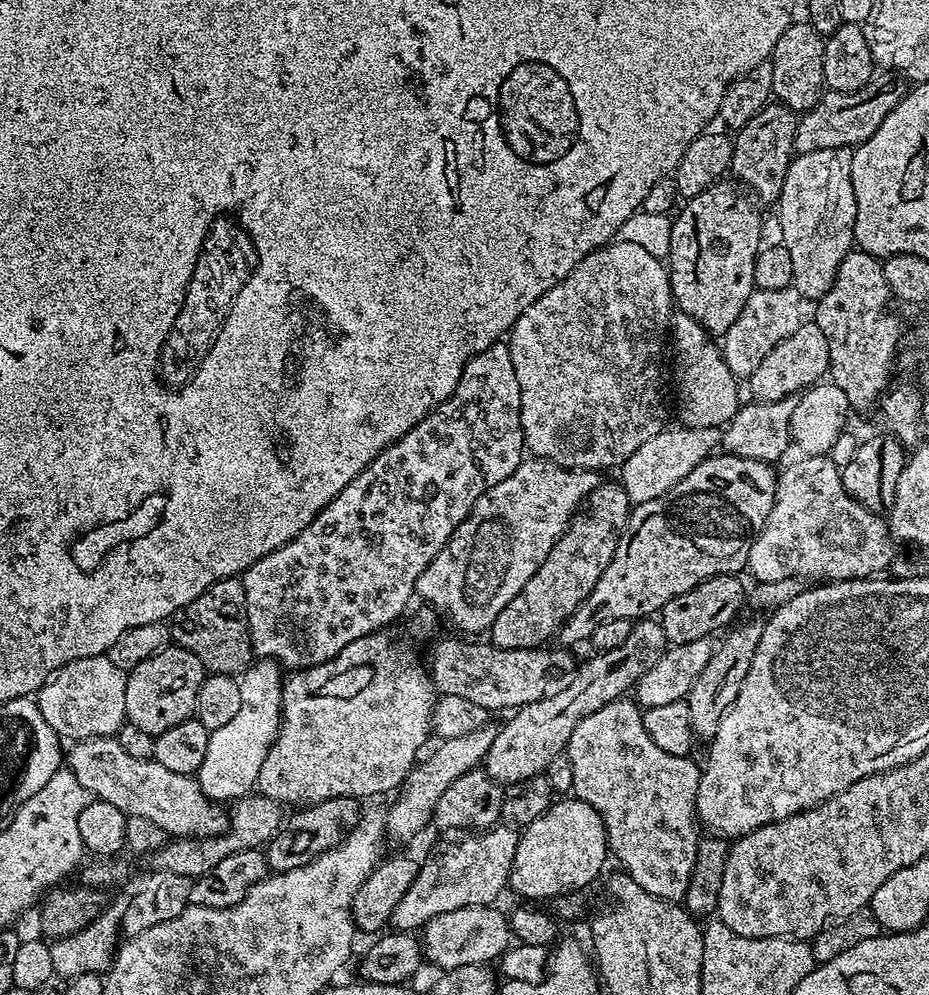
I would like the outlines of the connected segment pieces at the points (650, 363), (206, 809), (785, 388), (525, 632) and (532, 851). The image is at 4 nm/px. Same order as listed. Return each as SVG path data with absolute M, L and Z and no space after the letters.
M617 239L615 243L609 242L603 248L598 248L586 258L582 258L582 262L576 264L576 269L566 279L558 282L558 286L554 286L546 294L542 294L542 298L538 298L538 302L528 306L519 316L512 331L509 332L507 343L511 361L514 364L514 374L518 377L520 417L522 418L525 449L535 459L549 460L562 468L577 470L613 468L613 470L616 470L644 442L649 441L650 438L664 430L666 428L666 422L664 422L664 392L660 389L660 379L664 376L662 352L664 344L666 348L673 315L672 283L668 281L668 269L665 261L654 254L650 254L645 247L636 247L634 243L625 242L621 239Z
M101 738L98 740L82 740L73 743L73 748L66 752L66 767L69 772L86 786L89 797L102 803L110 803L127 817L137 816L153 824L155 828L164 831L168 838L195 838L206 840L214 836L221 836L228 829L228 812L223 803L209 800L208 795L200 789L199 779L182 774L174 774L174 770L166 770L157 760L142 760L126 754L122 750L119 739Z
M802 322L790 338L784 338L762 358L762 363L758 365L758 370L747 377L746 384L753 392L757 401L783 400L795 397L804 392L805 389L821 383L829 375L828 363L830 362L830 346L826 334L815 322Z
M601 482L588 497L586 511L577 515L560 535L546 562L538 566L534 578L530 578L530 582L526 582L526 586L522 586L522 590L518 590L518 594L510 598L506 610L502 610L498 618L494 618L490 629L490 643L495 648L506 650L547 645L598 585L602 572L610 564L619 539L622 538L629 513L630 501L621 485L616 482Z
M560 798L548 807L542 818L534 818L520 832L508 882L511 891L520 896L532 898L534 902L552 902L557 896L579 893L579 888L594 883L607 860L610 860L608 839L598 810L590 802Z

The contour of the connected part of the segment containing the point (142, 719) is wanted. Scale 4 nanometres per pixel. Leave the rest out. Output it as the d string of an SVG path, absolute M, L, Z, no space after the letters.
M170 646L166 650L154 654L154 658L146 658L146 662L134 666L134 670L128 673L126 682L127 723L133 724L138 730L144 730L146 734L150 734L154 738L158 734L170 730L172 726L178 726L180 722L193 719L198 690L202 686L205 675L202 662L198 662L198 658L194 658L194 654L190 654L190 650L185 648Z

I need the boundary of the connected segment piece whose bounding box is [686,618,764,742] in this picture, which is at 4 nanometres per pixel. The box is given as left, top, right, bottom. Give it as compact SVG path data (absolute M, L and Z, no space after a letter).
M758 618L758 620L748 620L745 624L738 624L731 629L733 632L724 641L721 639L717 643L714 658L706 662L706 670L698 674L698 682L694 682L686 697L690 706L690 726L697 741L710 742L714 739L726 710L734 706L734 698L738 698L738 690L742 690L742 682L746 682L746 674L750 674L750 662L754 662L754 650L758 650L764 620Z

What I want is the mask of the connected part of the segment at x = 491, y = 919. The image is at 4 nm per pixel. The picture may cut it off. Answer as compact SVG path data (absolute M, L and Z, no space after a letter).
M466 906L462 910L450 910L450 914L438 914L438 918L425 924L422 929L425 957L445 970L460 966L484 966L499 961L514 937L509 917L505 913L503 916L498 909L496 906Z

